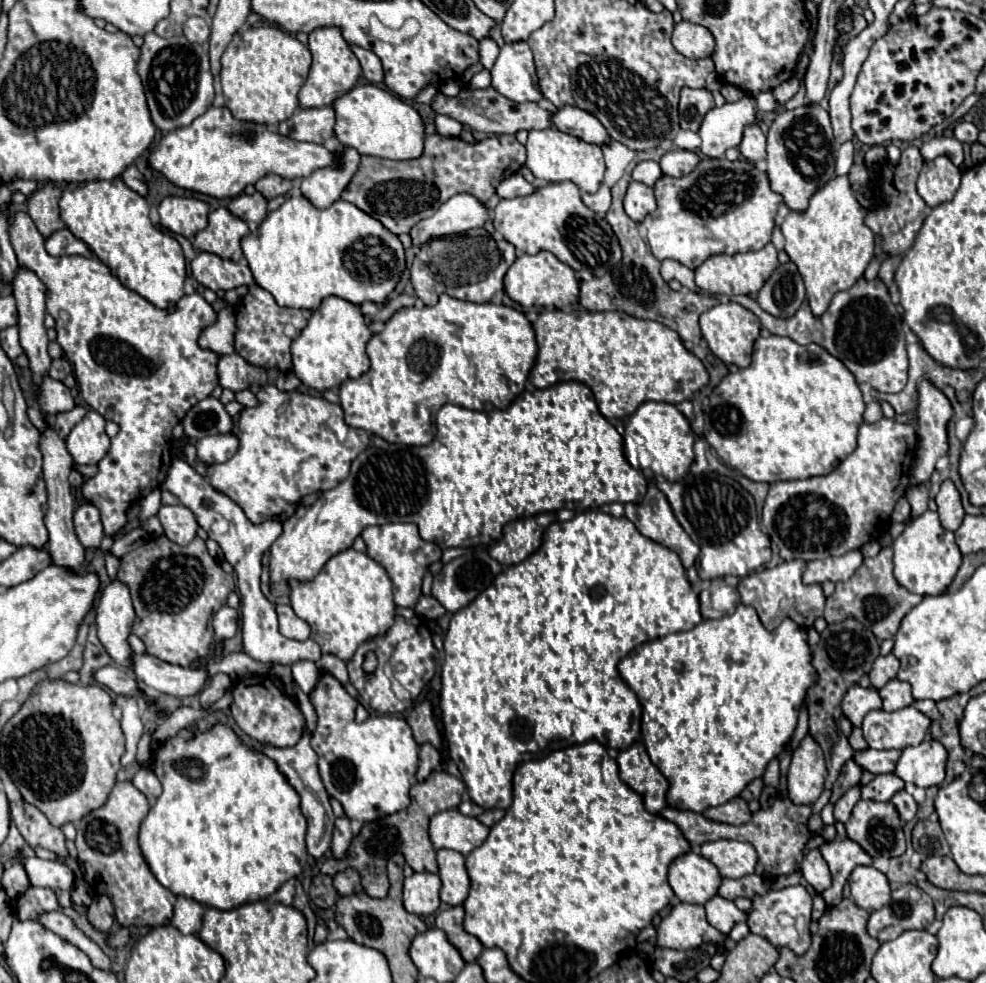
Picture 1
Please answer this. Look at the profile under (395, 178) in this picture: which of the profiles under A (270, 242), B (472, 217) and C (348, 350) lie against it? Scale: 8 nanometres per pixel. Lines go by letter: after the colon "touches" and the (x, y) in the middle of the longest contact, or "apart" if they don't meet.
A: touches (369, 215)
B: touches (445, 201)
C: apart

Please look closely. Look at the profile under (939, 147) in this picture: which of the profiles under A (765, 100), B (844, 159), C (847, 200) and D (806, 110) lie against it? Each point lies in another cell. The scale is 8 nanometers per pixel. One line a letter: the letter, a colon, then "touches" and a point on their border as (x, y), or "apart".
A: apart
B: apart
C: apart
D: apart

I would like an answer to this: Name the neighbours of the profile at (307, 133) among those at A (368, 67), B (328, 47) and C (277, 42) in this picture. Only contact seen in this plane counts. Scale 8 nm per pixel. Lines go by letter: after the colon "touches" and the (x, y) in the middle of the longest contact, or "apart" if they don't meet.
A: apart
B: touches (315, 107)
C: touches (288, 118)

